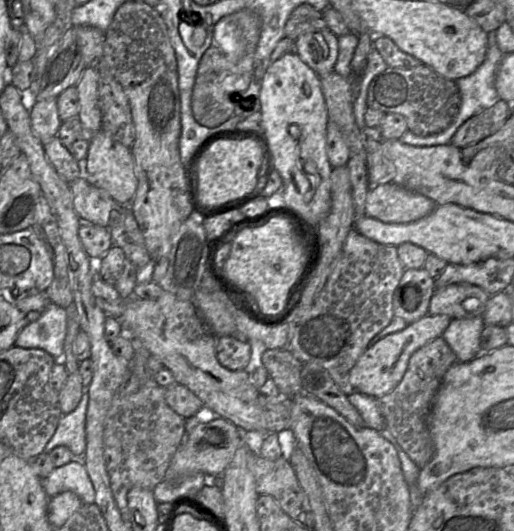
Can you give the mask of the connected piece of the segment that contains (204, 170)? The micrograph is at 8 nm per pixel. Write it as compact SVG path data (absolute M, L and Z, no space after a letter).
M216 140L197 160L198 203L206 207L216 207L251 192L257 184L256 175L260 164L261 149L254 140Z

